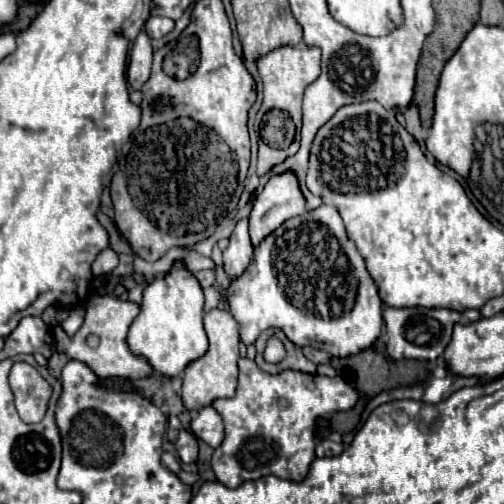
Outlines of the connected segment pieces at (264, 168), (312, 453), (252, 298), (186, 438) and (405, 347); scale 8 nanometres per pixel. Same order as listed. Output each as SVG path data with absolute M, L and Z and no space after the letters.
M298 140L292 142L292 146L284 148L284 150L274 150L274 148L266 146L264 142L258 142L258 174L266 174L274 164L284 162L296 150L298 150Z
M248 358L238 360L238 370L236 396L212 402L226 428L226 438L214 450L210 462L218 482L238 488L248 480L264 476L278 476L292 482L306 480L310 464L316 458L314 422L326 414L350 410L358 400L358 392L340 376L328 378L294 370L268 374Z
M326 204L286 220L254 248L246 272L228 286L228 306L230 314L240 322L240 336L246 346L254 344L264 330L278 328L300 348L314 346L326 350L330 346L328 350L334 350L334 356L350 356L370 348L382 332L382 300L378 288L366 272L356 244L348 238L340 212Z
M180 430L176 450L178 450L178 456L184 464L196 462L198 460L198 440L196 440L196 436L186 432L186 430Z
M386 308L384 322L388 334L388 356L394 360L412 358L412 360L436 360L444 354L446 346L452 340L454 324L462 320L462 314L456 310L444 308Z

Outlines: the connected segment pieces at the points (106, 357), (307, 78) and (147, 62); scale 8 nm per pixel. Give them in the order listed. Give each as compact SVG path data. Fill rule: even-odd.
M96 296L86 304L86 320L80 326L80 330L74 334L74 338L68 338L62 330L54 330L54 338L56 338L56 348L58 352L68 354L74 360L80 360L84 364L88 364L100 378L128 378L128 380L140 380L140 378L148 378L154 374L154 368L150 366L150 362L144 356L136 356L132 354L130 346L128 346L128 328L132 324L132 320L138 316L140 306L132 300L120 300L114 296ZM88 334L98 334L100 336L100 346L98 348L88 348L86 346L86 336Z
M280 46L258 60L258 72L264 82L264 102L262 112L270 108L280 108L290 112L296 126L302 126L302 96L310 82L320 76L320 48L316 46Z
M140 32L132 44L130 60L128 60L128 84L134 90L140 90L144 82L150 78L152 68L152 46L146 32Z

